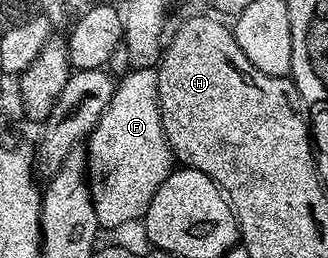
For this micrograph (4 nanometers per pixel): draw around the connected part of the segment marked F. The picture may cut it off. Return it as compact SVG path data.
M130 68L116 82L107 111L87 138L87 152L98 226L102 230L117 229L128 221L140 222L151 199L155 199L155 191L163 187L175 168L173 149L161 122L156 68Z

